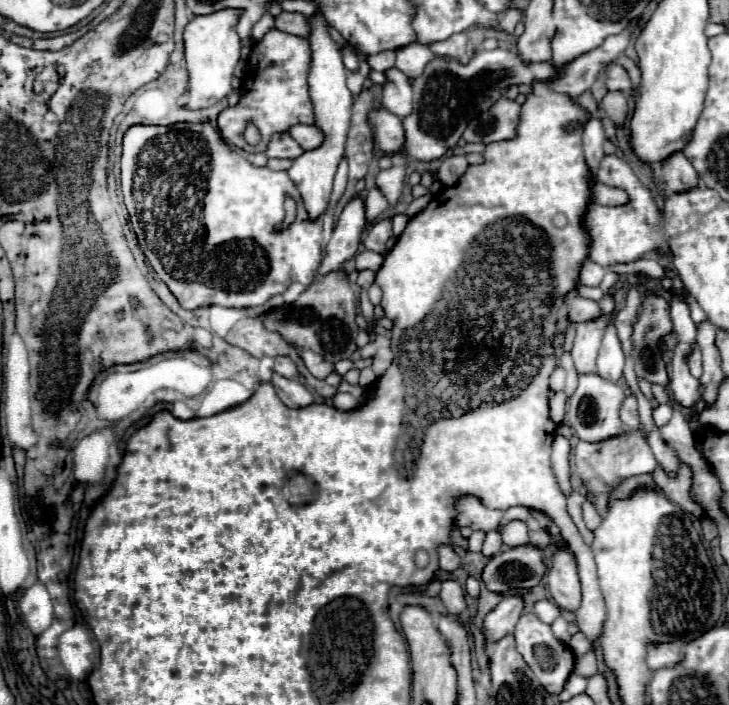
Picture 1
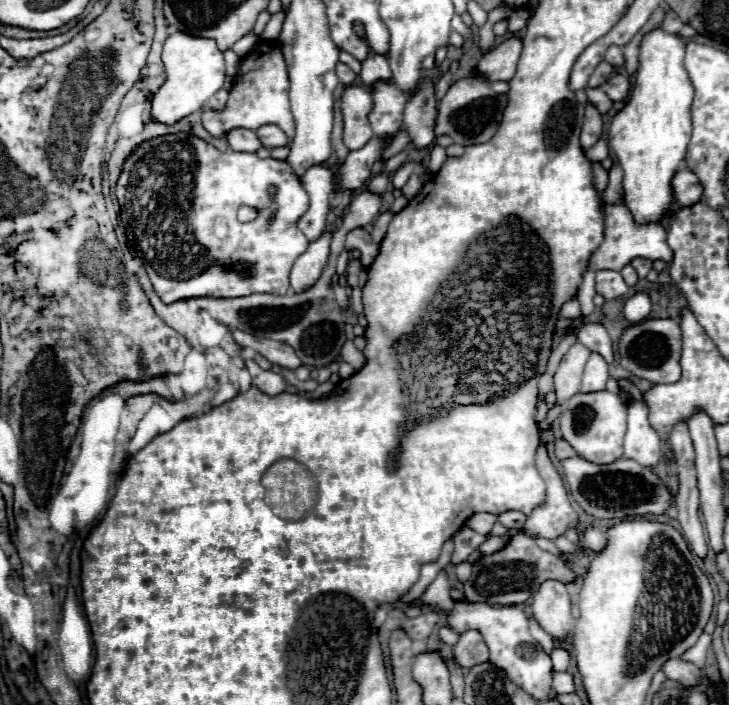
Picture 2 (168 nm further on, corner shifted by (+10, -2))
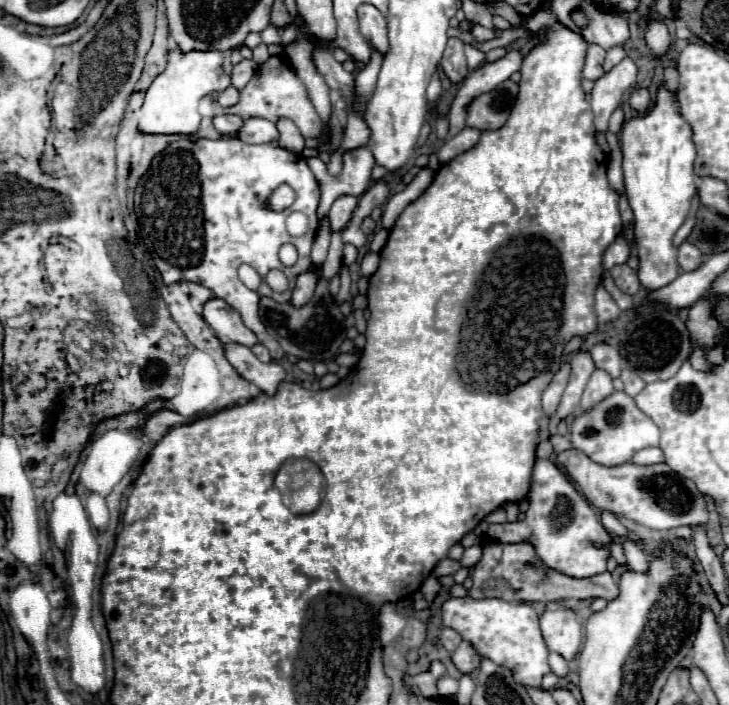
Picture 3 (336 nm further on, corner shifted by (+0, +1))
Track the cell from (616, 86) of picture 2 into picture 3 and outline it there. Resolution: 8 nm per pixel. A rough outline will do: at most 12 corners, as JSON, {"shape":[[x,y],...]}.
{"shape":[[633,89],[629,105],[645,113],[651,103],[647,89]]}

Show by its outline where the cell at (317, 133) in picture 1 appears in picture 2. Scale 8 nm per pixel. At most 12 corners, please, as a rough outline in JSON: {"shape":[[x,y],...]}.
{"shape":[[275,124],[257,128],[263,146],[287,146],[289,138]]}

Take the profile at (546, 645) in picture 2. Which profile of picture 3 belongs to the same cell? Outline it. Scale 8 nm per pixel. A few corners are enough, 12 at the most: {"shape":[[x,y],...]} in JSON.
{"shape":[[549,653],[555,675],[567,677],[569,663],[559,653]]}

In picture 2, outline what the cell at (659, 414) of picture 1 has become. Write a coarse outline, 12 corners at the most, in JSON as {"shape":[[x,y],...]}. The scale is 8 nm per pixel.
{"shape":[[629,404],[625,458],[657,466],[659,436],[647,410]]}

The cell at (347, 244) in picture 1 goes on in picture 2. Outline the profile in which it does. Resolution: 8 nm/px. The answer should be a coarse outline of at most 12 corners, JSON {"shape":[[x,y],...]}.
{"shape":[[325,232],[293,264],[293,292],[319,280],[329,256]]}

